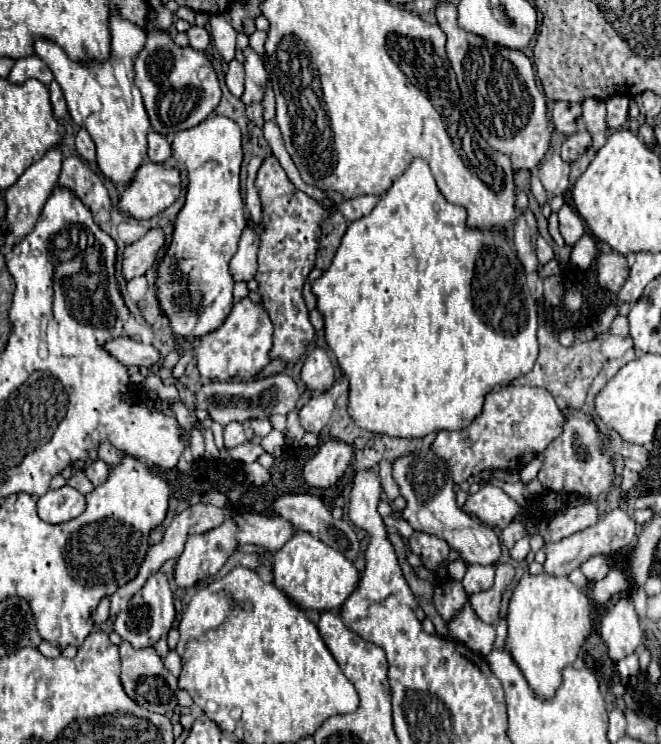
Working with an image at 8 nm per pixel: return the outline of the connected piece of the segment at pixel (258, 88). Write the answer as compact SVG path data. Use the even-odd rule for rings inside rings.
M248 46L244 50L244 70L246 70L246 92L242 96L242 102L246 106L254 102L262 102L266 94L266 84L268 84L268 72L260 60L260 56Z

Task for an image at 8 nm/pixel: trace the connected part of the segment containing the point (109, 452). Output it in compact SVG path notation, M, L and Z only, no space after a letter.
M104 442L104 444L98 446L98 456L100 456L108 466L114 466L114 464L120 462L118 450L116 450L112 444L108 444L108 442Z

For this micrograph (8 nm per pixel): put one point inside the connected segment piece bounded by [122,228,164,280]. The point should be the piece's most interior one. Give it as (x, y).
(138, 257)

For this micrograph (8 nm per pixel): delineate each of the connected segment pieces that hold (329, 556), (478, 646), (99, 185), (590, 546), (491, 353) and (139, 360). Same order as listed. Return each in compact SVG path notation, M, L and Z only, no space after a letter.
M308 532L294 534L276 554L274 554L274 584L286 592L286 596L304 610L338 610L346 598L358 586L358 570L340 552L328 548L324 542L308 536Z
M466 602L458 614L448 622L448 634L458 642L466 644L472 652L488 656L494 650L496 630L490 624L484 624L476 612L472 612L470 602Z
M68 156L62 162L62 172L60 172L58 184L70 188L92 212L96 212L100 208L110 210L110 206L112 206L102 178L80 156Z
M612 510L610 514L602 516L594 526L576 532L560 542L550 542L546 544L546 562L544 562L544 572L546 574L556 574L556 576L568 576L572 570L580 568L588 558L596 556L596 554L614 554L626 546L632 544L632 536L634 536L634 524L630 514L626 514L624 510Z
M422 158L412 160L406 172L394 180L394 184L388 188L388 192L380 198L380 202L368 216L348 226L330 268L312 284L312 292L316 294L318 310L324 316L326 342L336 354L338 366L342 368L344 376L350 382L350 414L360 428L376 434L388 434L400 438L424 438L434 430L460 430L480 414L484 394L488 388L492 388L494 384L508 384L528 374L534 368L538 356L536 300L530 294L530 288L526 284L526 272L516 256L512 240L504 230L470 228L466 224L466 208L446 202L442 192L436 188L428 164Z
M114 338L102 346L110 356L114 356L124 366L146 366L150 368L160 360L158 350L150 344L142 344L130 338Z

